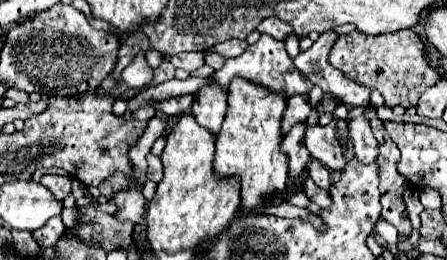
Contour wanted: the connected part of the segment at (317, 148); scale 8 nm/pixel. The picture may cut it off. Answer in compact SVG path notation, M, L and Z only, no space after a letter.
M331 122L329 126L307 126L305 146L311 152L311 158L319 160L329 170L341 172L347 164L343 148L335 136L335 122Z

